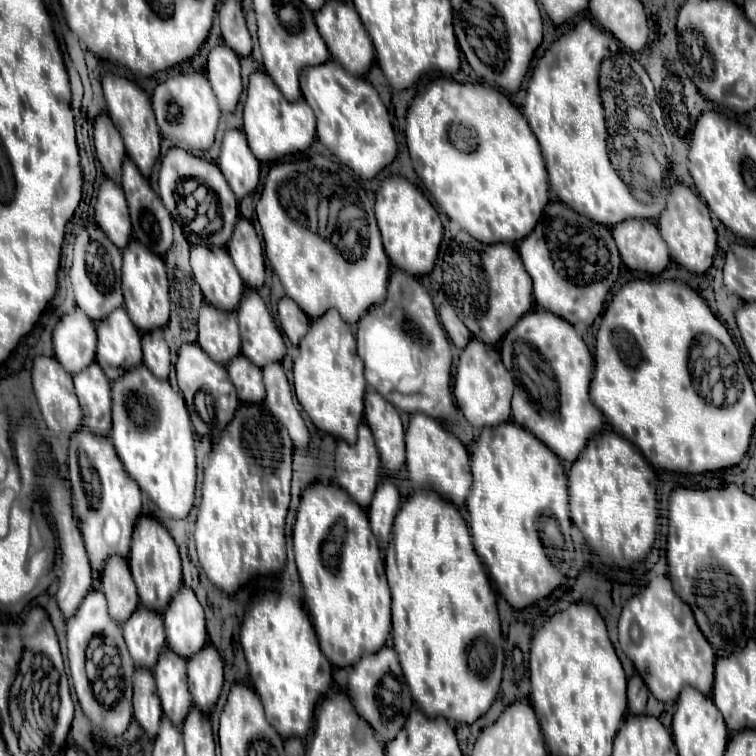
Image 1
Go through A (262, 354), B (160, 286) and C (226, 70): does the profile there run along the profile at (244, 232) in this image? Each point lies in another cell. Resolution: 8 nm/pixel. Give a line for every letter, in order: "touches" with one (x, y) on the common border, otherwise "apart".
A: touches (252, 288)
B: apart
C: apart

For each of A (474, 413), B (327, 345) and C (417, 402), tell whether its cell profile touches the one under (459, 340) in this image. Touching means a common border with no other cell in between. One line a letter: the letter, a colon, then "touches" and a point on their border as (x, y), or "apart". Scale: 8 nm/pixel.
A: touches (466, 347)
B: apart
C: touches (444, 329)

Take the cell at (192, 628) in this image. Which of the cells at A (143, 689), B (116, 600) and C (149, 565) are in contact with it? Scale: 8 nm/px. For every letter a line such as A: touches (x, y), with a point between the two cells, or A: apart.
A: apart
B: apart
C: touches (171, 600)

